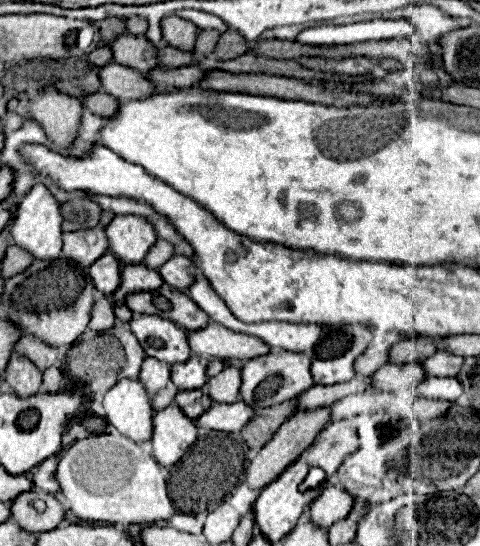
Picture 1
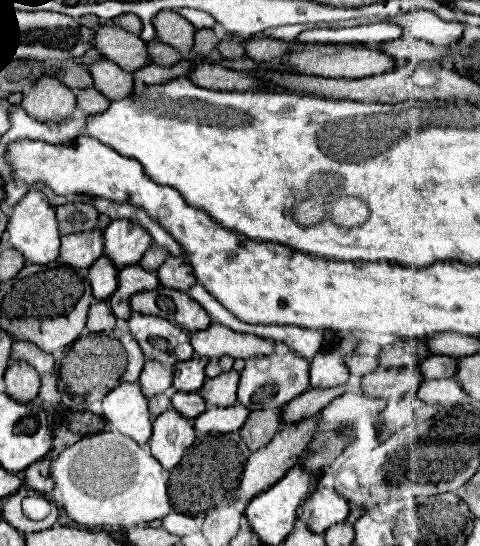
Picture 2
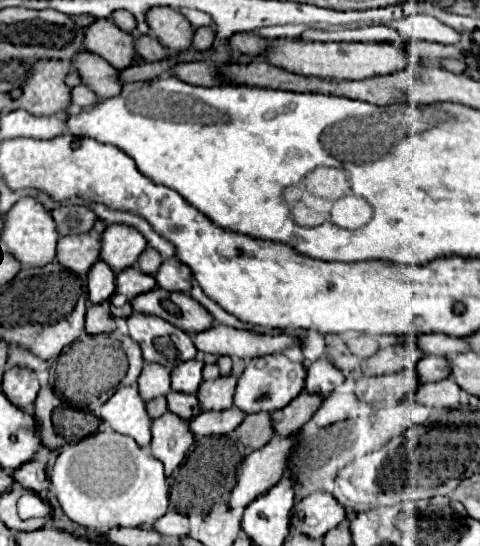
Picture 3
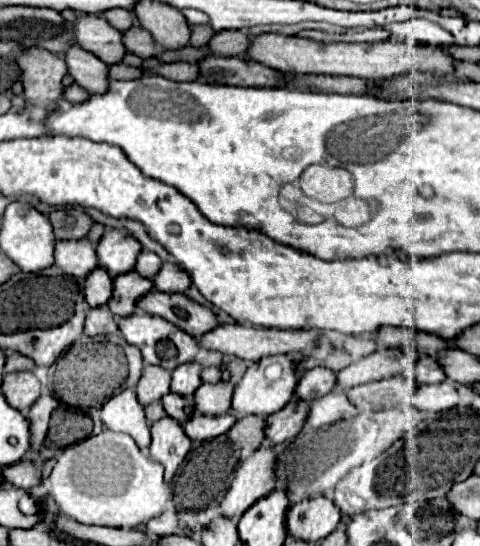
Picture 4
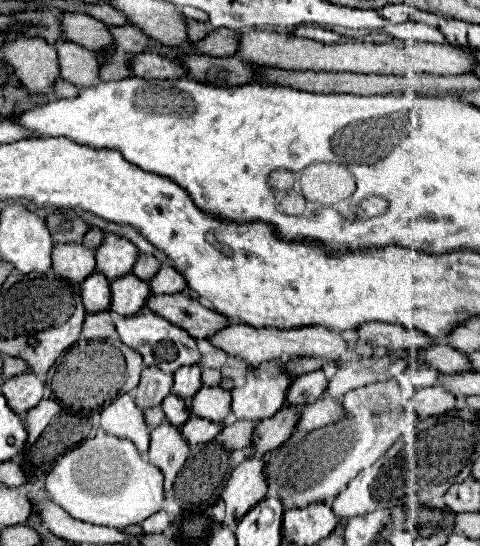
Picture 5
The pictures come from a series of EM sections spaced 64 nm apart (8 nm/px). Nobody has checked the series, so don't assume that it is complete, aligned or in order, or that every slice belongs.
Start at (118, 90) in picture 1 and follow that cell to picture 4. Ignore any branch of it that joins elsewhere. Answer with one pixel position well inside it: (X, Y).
(89, 71)

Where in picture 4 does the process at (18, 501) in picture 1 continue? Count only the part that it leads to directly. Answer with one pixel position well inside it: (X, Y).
(3, 505)

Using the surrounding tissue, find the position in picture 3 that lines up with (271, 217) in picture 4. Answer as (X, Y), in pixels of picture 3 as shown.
(271, 217)

